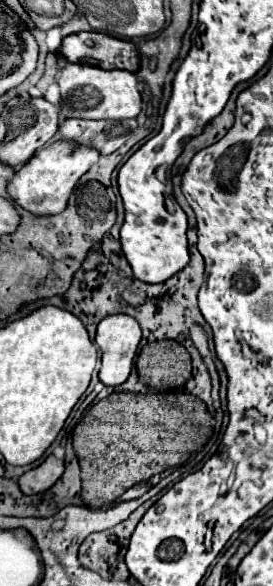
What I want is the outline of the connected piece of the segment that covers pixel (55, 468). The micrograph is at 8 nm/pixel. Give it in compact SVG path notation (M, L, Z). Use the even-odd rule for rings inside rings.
M49 455L39 467L27 471L19 479L19 487L25 495L43 493L57 483L57 479L63 475L63 471L65 471L65 463L61 459L57 459L55 455Z

